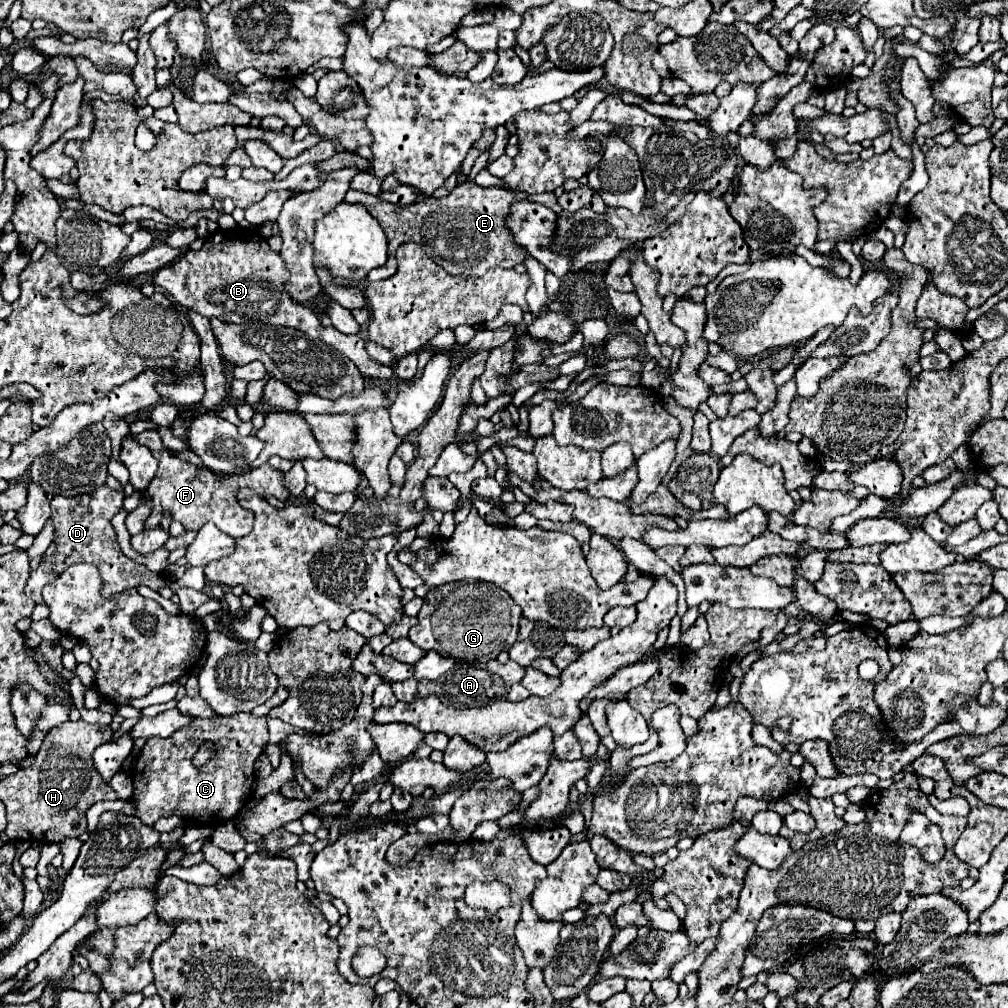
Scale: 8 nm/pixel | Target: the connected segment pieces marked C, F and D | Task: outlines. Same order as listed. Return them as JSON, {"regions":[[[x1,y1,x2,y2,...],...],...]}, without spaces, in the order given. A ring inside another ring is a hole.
{"regions":[[[251,712,193,718,191,724,179,728,169,738,147,738,133,766,133,802,137,804,137,816,149,826,163,816,173,814,207,826,221,826,237,818,253,796,253,762,267,742,267,716,253,716],[203,740,211,740,219,752,215,760,209,760,203,768,195,768,191,756]],[[151,438,151,444,147,444,147,446,153,452,153,456,159,460,159,470,141,496,141,502,143,500,151,502,151,514,145,520,145,528,157,528,163,514,169,512,171,520,179,520,185,530,197,532,205,522,213,522,225,534,229,534,233,538,241,538,251,532,253,522,255,522,255,514,245,510,237,500,237,492,241,488,249,488,257,496,275,496,283,502,291,496,289,490,283,486,283,472,269,464,263,464,247,474,219,476,213,470,209,470,207,466,193,466,191,462,179,460,177,456,171,454,171,450,165,444,157,446,157,442,153,438]],[[109,486,97,488,95,492,91,492,87,496,77,496,77,498,49,496,49,504,51,504,51,518,49,520,55,528,53,542,57,544,57,550,49,558,45,558,35,572,31,572,31,578,27,582,25,592,33,602,43,604,41,590,51,580,55,580,55,576,59,576,59,572,63,572,63,568,69,568,71,564,77,564,77,562,93,564,99,570,101,596,105,596,107,600,121,594,123,590,129,590,129,588,135,588,141,584,149,586,151,590,159,590,165,584,165,576,159,576,159,574,151,572,147,566,141,566,141,564,129,560,117,544,115,530,111,526,111,518,115,512,119,512,123,498,125,498,123,490,115,492]]]}

